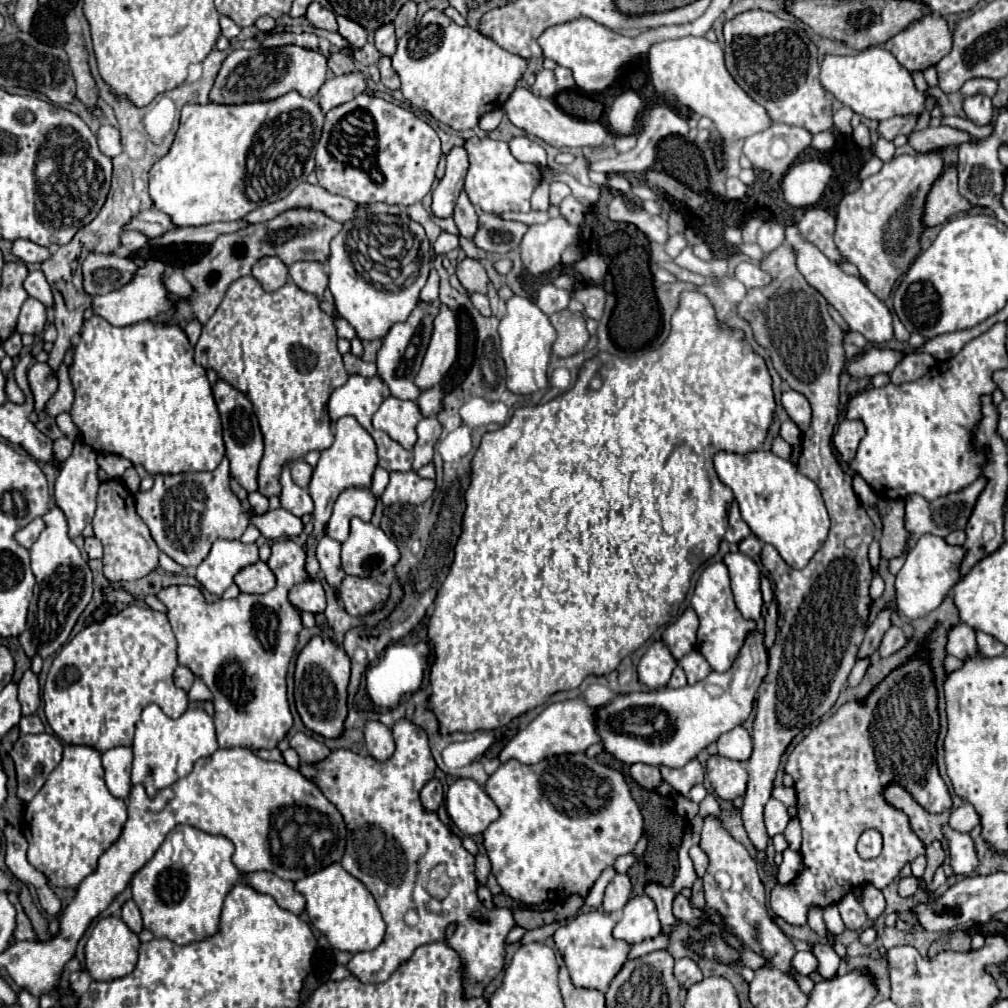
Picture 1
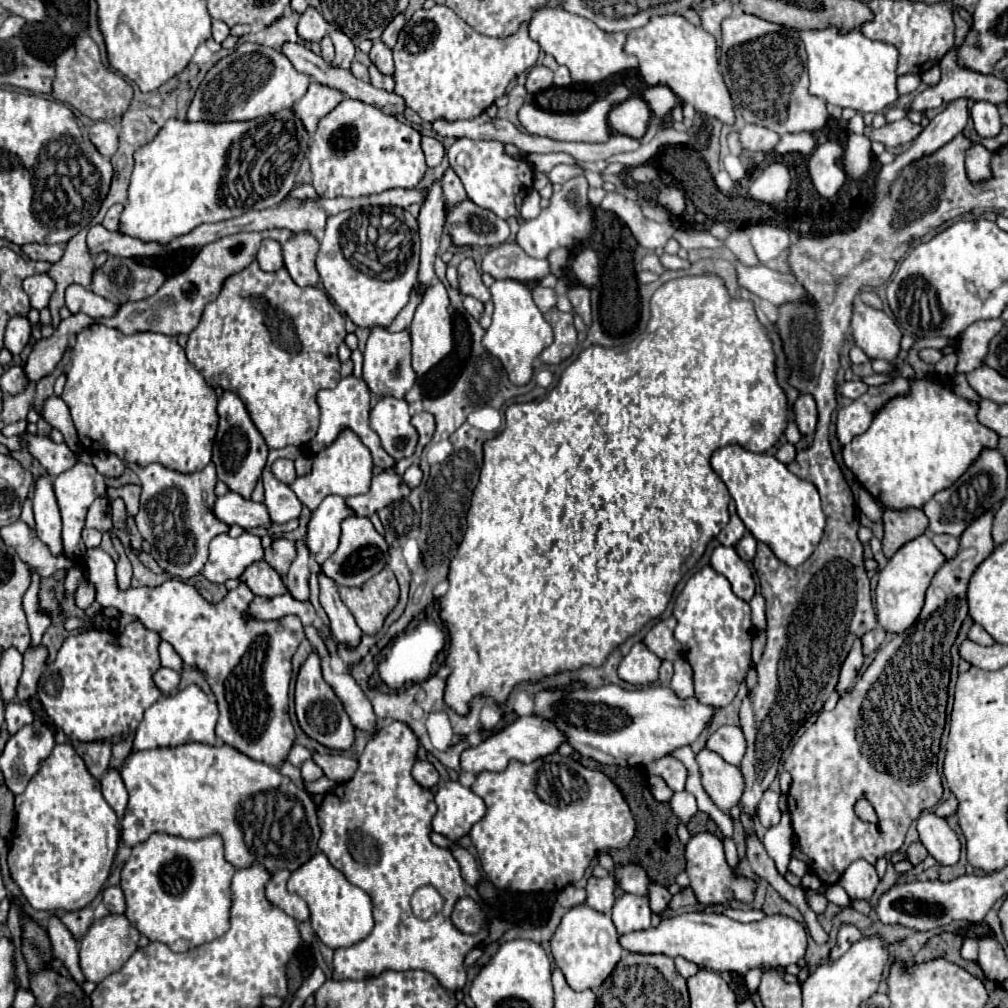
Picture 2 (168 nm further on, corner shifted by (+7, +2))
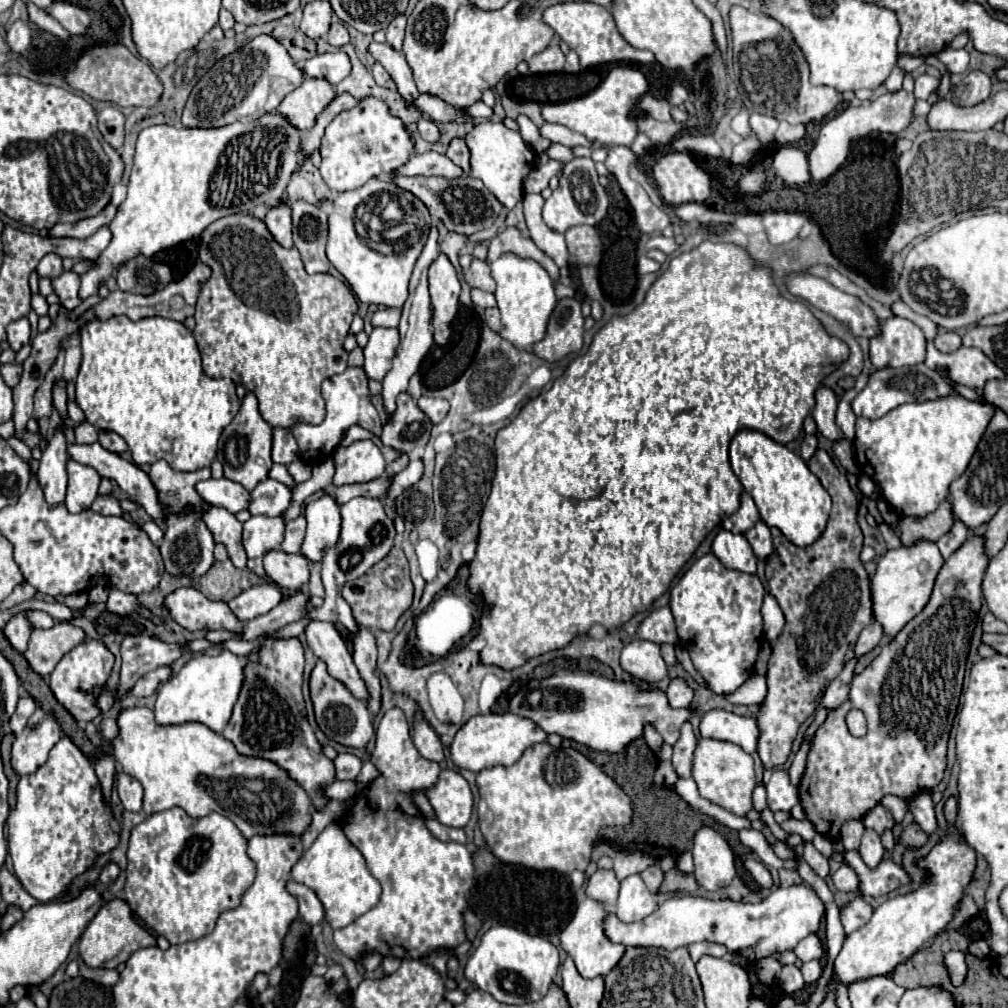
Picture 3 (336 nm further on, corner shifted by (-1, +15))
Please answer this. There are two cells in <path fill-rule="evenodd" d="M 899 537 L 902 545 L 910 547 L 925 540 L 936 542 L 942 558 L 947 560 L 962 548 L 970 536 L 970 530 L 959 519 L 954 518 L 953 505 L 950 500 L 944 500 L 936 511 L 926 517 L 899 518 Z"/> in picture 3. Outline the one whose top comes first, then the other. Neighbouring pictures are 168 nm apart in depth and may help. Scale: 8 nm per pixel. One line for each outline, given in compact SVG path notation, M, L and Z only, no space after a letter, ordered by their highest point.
M944 500L938 505L936 511L924 518L899 518L899 537L902 545L906 547L918 544L921 540L936 542L942 535L953 529L954 523L953 505L950 500Z
M955 519L953 529L950 529L948 533L942 535L938 541L936 541L936 546L939 549L942 558L947 560L955 553L956 550L962 548L964 542L968 540L970 536L970 530L964 523L959 519Z

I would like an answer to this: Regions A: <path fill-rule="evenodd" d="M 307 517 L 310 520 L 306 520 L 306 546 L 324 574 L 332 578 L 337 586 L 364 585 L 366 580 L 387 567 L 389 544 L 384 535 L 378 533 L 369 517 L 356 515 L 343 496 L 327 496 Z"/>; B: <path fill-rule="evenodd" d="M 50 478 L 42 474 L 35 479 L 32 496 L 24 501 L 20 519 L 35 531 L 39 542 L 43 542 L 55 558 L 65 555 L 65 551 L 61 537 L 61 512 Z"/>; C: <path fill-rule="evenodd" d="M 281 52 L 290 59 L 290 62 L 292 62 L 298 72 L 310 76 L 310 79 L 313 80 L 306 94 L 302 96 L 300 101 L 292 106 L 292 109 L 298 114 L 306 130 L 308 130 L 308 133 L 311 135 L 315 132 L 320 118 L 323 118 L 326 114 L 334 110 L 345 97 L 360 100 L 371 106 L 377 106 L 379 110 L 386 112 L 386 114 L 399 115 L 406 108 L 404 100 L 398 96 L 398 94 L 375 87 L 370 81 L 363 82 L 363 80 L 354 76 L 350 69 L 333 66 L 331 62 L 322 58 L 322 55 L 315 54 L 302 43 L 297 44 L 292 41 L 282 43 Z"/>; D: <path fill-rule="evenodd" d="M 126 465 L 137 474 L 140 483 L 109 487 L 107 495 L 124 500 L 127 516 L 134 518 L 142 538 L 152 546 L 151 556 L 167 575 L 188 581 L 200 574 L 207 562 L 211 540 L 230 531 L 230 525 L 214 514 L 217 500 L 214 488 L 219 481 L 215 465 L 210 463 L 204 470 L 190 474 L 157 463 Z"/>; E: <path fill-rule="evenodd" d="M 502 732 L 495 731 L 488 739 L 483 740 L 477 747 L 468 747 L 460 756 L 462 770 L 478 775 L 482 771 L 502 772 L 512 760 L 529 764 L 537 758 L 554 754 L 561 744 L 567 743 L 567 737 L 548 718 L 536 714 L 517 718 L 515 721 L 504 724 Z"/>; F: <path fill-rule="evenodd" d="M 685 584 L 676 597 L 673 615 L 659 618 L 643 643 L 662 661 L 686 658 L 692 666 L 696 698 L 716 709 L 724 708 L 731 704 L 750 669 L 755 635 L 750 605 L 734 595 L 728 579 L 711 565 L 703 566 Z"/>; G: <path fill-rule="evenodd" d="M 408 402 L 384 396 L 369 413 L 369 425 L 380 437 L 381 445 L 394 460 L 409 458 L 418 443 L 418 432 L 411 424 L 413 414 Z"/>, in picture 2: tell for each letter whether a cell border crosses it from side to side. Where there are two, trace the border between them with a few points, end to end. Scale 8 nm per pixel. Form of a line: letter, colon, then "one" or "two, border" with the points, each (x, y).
A: two, border (356, 515), (347, 517), (341, 523), (337, 547), (320, 564)
B: two, border (31, 496), (30, 499), (33, 503), (32, 513), (35, 520), (34, 530)
C: two, border (312, 81), (337, 88), (345, 96)
D: two, border (139, 484), (138, 508), (133, 517)
E: one
F: two, border (673, 615), (677, 622), (673, 629), (673, 636), (681, 645), (683, 656)
G: one

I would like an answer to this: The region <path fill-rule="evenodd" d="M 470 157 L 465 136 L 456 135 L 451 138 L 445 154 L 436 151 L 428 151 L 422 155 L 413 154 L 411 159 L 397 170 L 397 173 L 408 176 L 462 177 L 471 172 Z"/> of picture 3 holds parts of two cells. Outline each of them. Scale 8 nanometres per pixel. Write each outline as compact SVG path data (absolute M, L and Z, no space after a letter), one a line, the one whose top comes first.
M455 136L451 138L450 144L447 146L445 155L450 158L454 164L462 168L465 174L471 172L470 157L471 153L468 150L468 144L466 144L465 136Z
M428 151L422 155L413 154L411 159L397 170L397 173L408 176L423 175L425 177L456 178L462 177L465 171L454 164L447 155L436 151Z

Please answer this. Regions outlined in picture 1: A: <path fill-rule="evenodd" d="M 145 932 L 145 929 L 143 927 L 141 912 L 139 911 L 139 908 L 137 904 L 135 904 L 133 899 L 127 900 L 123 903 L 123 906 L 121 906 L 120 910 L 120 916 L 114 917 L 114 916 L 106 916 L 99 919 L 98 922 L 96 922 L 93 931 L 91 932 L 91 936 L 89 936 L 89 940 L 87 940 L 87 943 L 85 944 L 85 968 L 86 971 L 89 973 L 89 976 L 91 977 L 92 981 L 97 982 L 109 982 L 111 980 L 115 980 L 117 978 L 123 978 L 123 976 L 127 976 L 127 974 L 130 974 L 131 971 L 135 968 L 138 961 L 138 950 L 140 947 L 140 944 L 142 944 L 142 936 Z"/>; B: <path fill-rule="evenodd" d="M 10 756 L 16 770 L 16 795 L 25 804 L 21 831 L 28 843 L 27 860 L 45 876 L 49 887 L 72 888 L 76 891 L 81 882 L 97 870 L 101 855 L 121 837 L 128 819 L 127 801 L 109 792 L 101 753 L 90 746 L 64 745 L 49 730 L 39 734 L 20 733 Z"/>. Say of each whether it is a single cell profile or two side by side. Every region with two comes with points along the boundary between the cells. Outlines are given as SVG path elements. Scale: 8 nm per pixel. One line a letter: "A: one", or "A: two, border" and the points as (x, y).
A: two, border (120, 916), (120, 919), (129, 928), (140, 935)
B: two, border (64, 745), (60, 761), (50, 772), (44, 784), (25, 804)

